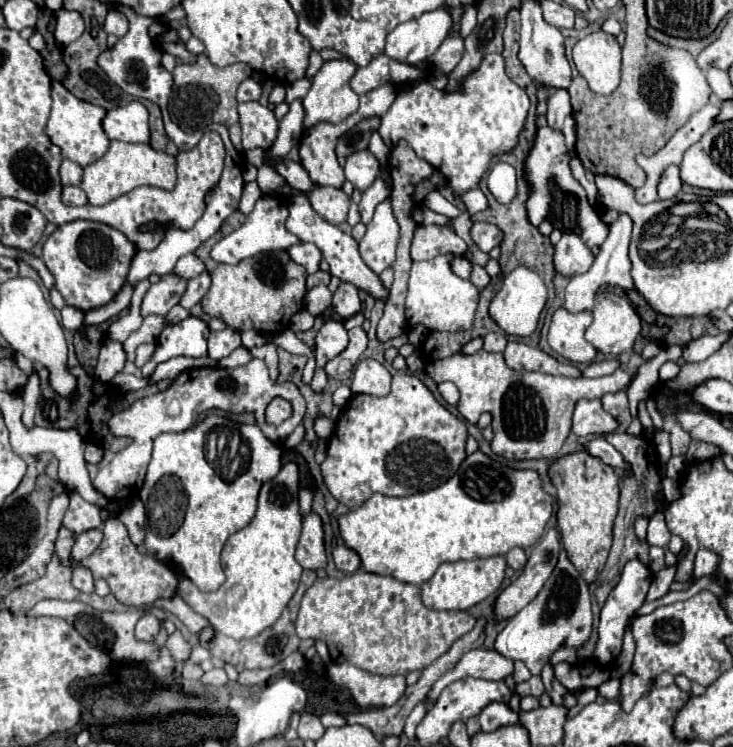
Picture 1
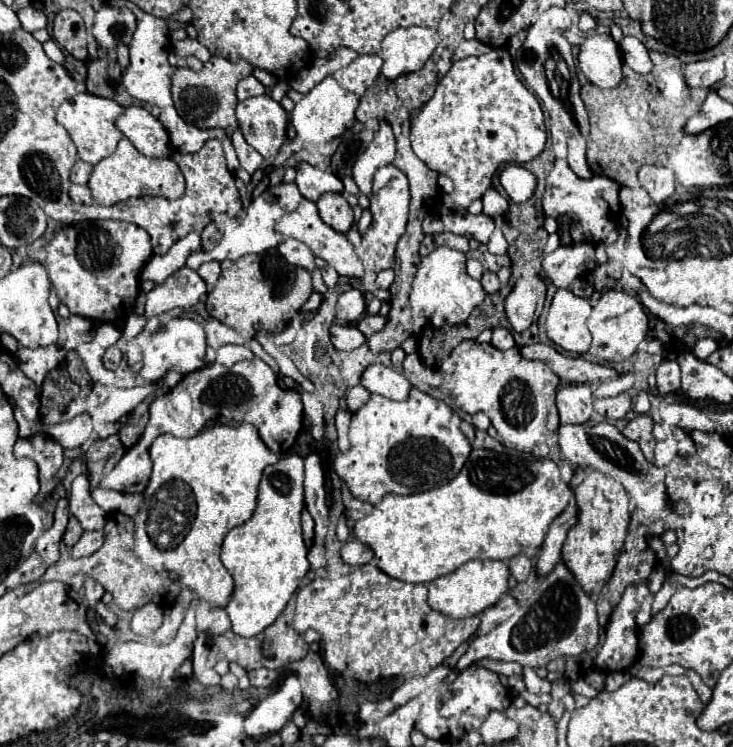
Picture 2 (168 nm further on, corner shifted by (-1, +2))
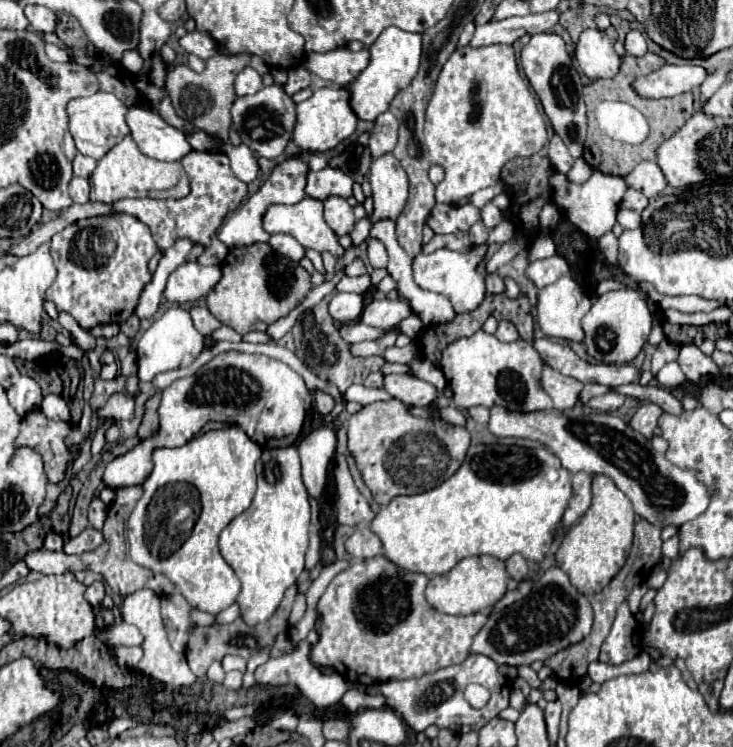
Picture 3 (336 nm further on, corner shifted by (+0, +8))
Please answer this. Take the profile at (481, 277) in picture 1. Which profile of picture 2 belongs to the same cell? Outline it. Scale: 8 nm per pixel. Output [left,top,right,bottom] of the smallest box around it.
[481,272,501,294]

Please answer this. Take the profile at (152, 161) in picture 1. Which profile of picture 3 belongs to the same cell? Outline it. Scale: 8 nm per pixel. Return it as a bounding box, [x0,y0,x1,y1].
[90,136,190,204]

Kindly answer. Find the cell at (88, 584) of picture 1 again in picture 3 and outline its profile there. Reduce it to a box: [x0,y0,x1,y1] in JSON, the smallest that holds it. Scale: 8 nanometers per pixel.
[86,582,106,606]

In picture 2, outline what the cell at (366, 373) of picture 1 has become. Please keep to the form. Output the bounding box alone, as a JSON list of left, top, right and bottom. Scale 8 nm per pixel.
[361,364,413,400]

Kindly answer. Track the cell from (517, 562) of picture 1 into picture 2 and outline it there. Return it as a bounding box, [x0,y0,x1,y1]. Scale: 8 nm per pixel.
[507,554,533,582]

